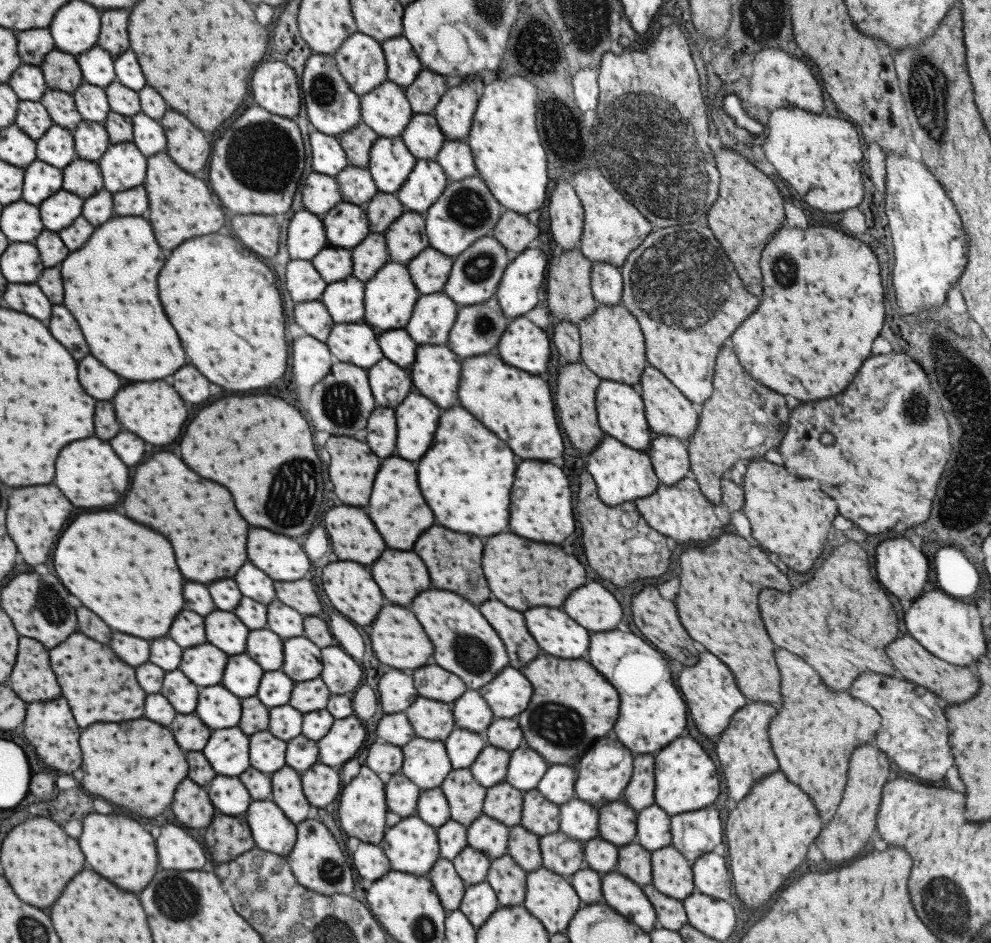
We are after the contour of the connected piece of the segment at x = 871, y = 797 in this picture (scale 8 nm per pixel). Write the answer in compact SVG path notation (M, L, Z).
M861 744L851 752L847 764L847 782L842 789L841 802L829 822L821 828L815 846L821 850L827 862L843 862L853 858L871 838L872 830L876 828L876 814L880 805L880 796L885 781L892 773L889 769L890 760L885 753L877 750L871 744Z

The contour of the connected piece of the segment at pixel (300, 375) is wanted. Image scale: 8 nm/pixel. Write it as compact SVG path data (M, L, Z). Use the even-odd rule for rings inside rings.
M302 334L291 342L291 378L299 385L313 386L331 368L331 353L327 345L312 336Z

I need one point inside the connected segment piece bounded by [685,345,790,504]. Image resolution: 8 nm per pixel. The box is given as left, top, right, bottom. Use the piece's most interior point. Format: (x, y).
(741, 419)

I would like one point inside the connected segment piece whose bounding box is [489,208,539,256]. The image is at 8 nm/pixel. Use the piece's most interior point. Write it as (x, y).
(513, 231)

